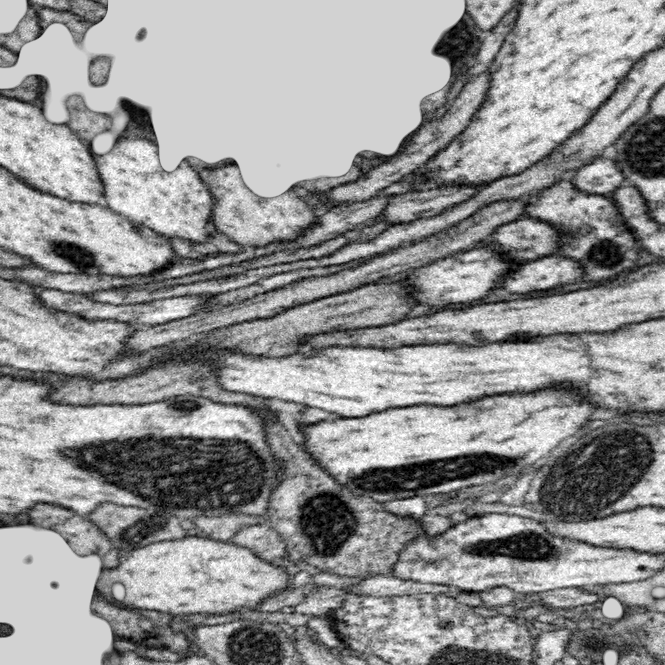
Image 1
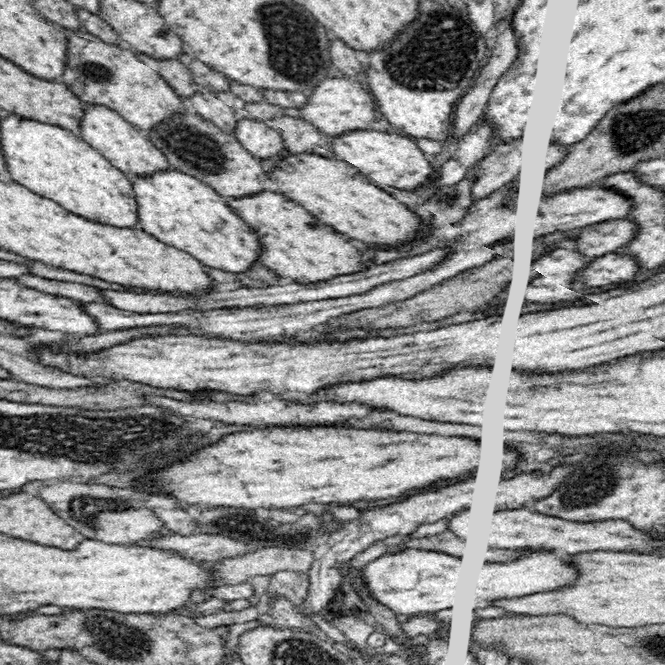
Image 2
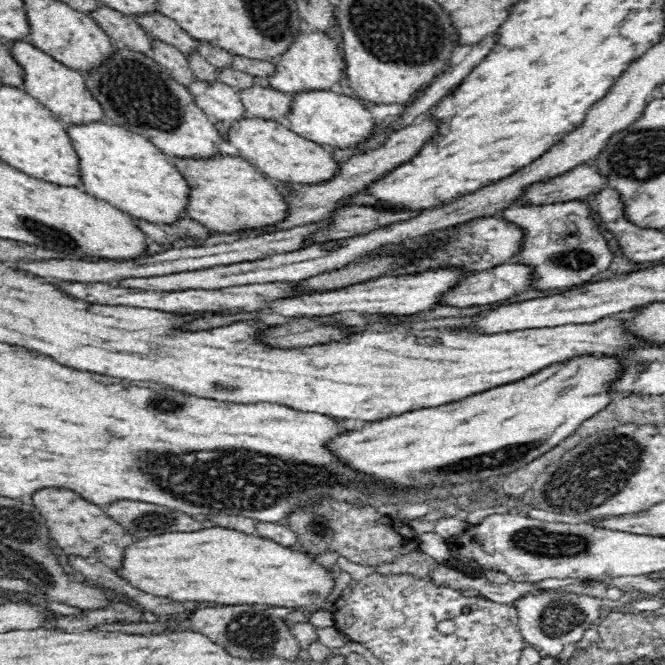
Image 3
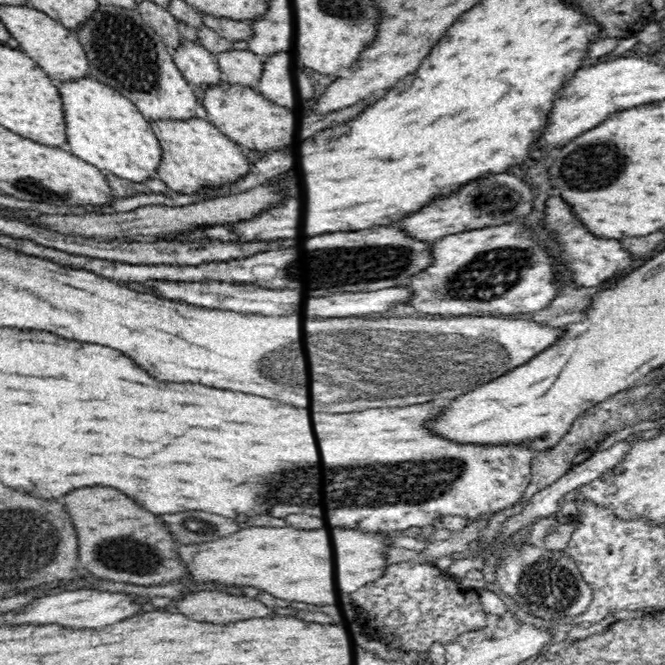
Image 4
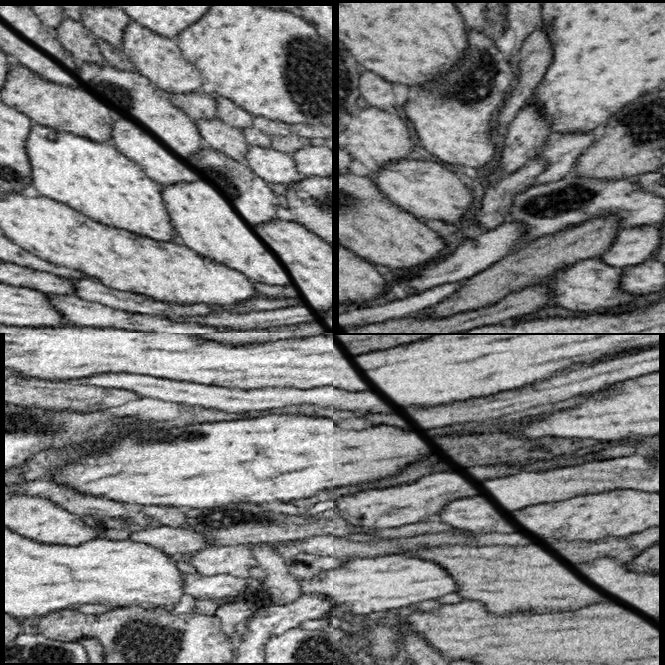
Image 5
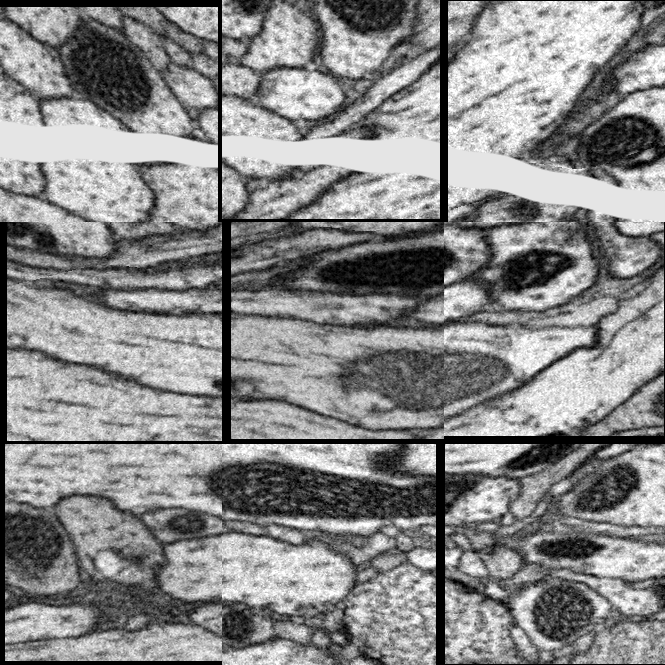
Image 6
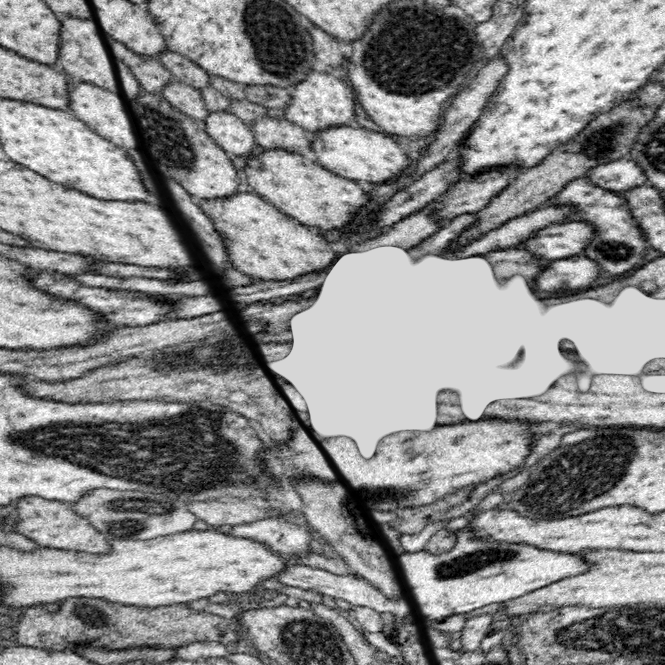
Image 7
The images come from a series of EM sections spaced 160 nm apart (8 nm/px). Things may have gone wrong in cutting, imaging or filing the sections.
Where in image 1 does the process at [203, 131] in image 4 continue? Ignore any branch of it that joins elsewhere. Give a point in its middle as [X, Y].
[247, 202]

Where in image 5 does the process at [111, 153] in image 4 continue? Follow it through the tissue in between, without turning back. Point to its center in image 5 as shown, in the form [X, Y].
[222, 222]

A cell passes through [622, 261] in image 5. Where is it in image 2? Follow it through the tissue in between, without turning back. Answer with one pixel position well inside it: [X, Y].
[600, 239]

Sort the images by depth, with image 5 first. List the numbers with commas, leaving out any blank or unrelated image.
5, 2, 7, 1, 3, 6, 4

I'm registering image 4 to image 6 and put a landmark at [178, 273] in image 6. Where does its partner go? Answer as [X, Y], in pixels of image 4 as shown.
[175, 260]

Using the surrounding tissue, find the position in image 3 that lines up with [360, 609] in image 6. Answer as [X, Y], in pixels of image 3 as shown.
[361, 603]

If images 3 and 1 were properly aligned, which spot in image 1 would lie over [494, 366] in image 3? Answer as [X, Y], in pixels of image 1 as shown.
[499, 364]

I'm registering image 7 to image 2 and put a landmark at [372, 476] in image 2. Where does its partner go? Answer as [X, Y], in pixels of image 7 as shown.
[371, 481]

